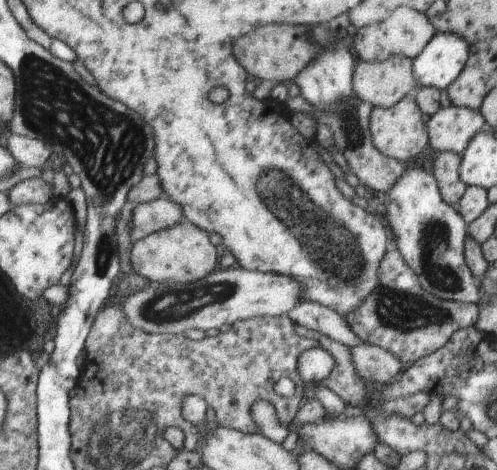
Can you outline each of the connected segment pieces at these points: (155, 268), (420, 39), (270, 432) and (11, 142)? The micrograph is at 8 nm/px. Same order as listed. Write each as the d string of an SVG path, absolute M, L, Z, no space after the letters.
M183 218L170 229L160 230L133 242L132 264L137 272L153 283L195 283L219 269L219 250L211 242L209 232Z
M399 6L389 18L383 19L383 22L357 28L352 36L353 50L360 60L365 62L382 61L391 55L405 55L413 60L414 56L422 52L435 32L437 31L434 25L425 13Z
M257 400L253 402L251 406L251 418L255 419L255 424L259 428L259 434L265 436L267 439L274 442L285 442L287 434L289 434L289 426L284 425L279 416L277 410L275 410L273 404L267 400Z
M12 133L8 138L6 148L11 151L18 164L23 167L41 168L51 158L51 150L41 140L15 133Z

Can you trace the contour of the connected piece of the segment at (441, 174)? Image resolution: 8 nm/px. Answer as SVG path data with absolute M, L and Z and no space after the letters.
M451 151L435 153L431 164L431 172L434 175L441 197L451 206L455 207L459 197L466 190L466 183L459 180L457 166L460 165L459 156Z

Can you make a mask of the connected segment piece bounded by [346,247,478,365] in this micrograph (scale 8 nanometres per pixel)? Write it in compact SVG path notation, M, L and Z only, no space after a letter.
M394 247L378 264L378 284L351 310L346 321L361 343L369 343L395 355L401 364L413 364L450 340L456 330L470 327L478 320L476 303L444 301L424 291L414 270Z

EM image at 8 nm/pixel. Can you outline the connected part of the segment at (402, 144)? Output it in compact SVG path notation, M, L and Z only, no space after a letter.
M406 95L389 108L372 107L368 118L370 139L381 154L407 164L412 162L415 154L419 154L425 148L428 136L425 136L421 112L419 112L417 105L411 95Z

